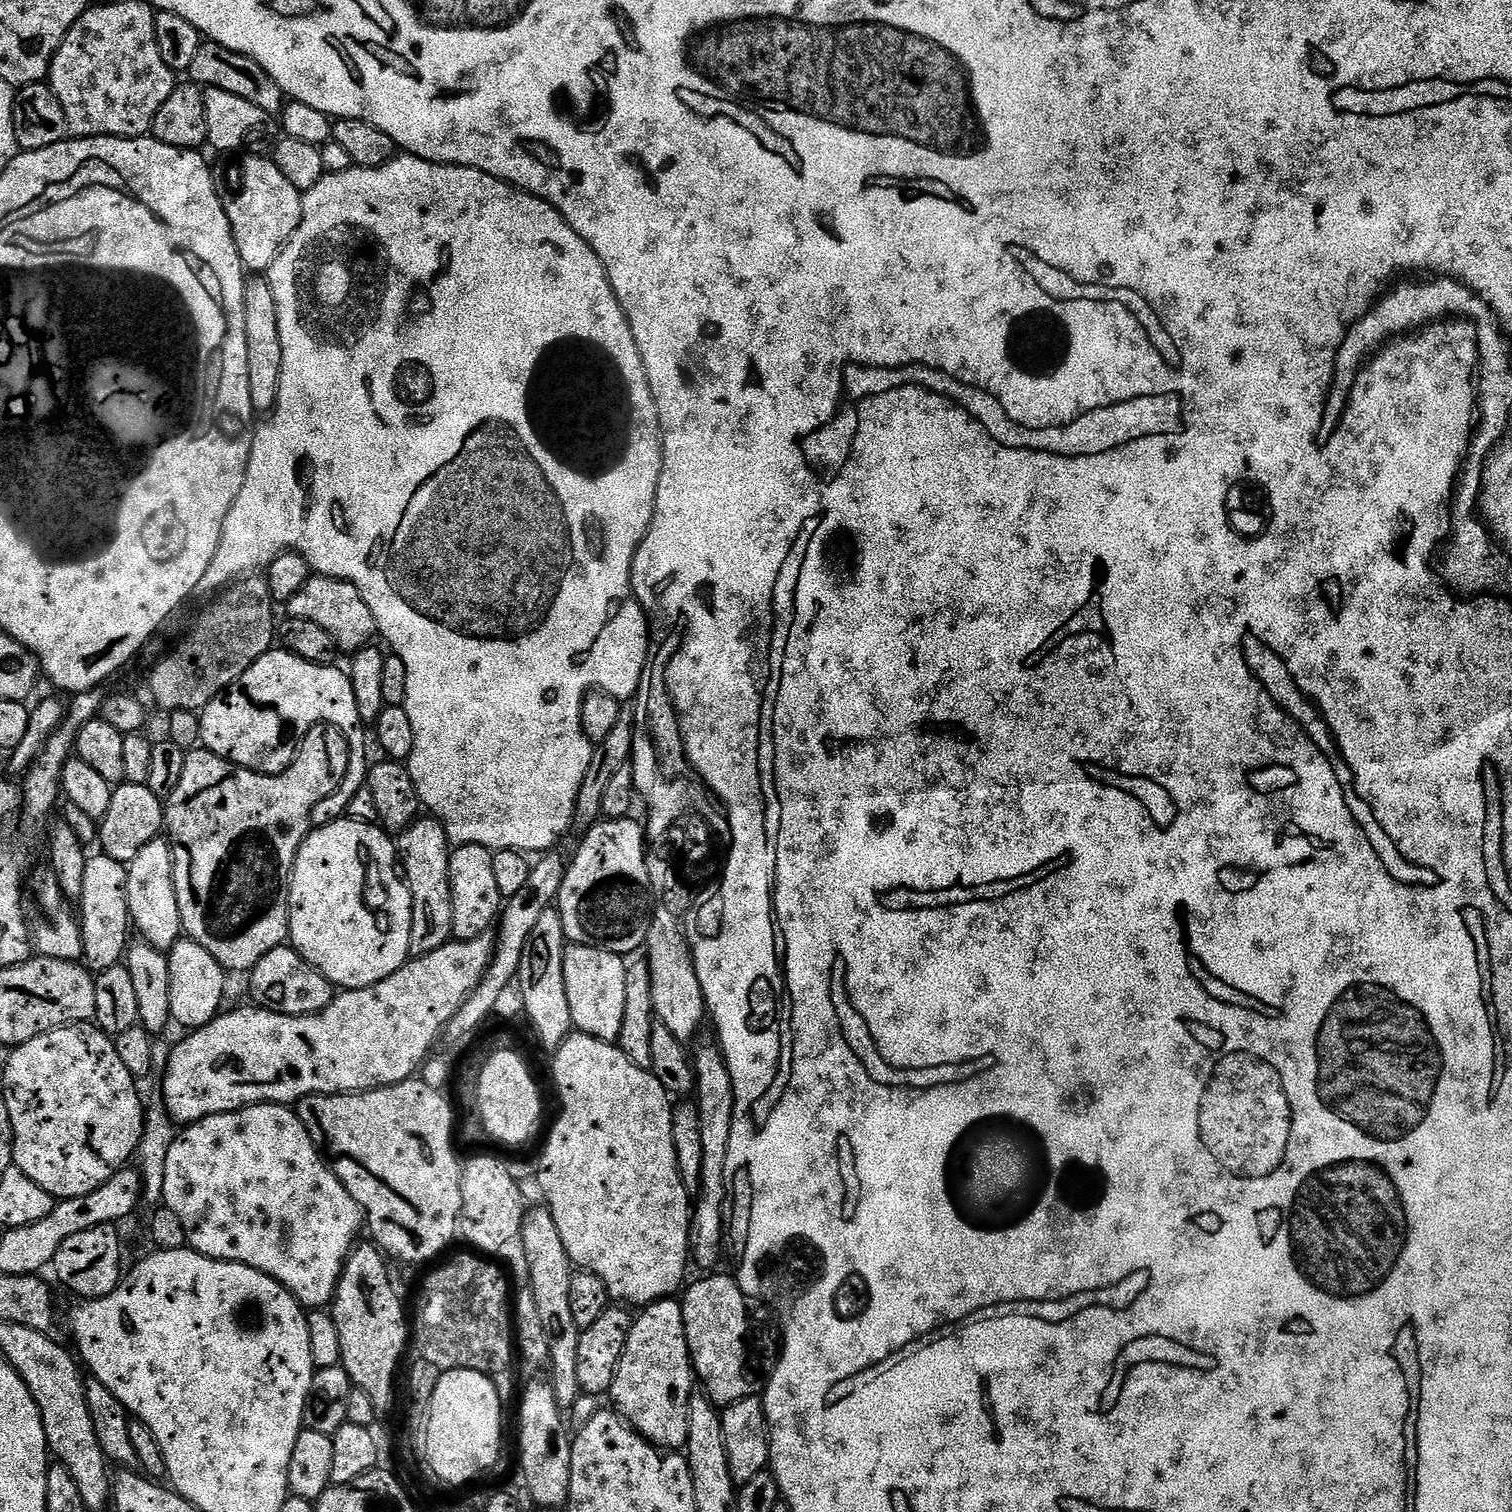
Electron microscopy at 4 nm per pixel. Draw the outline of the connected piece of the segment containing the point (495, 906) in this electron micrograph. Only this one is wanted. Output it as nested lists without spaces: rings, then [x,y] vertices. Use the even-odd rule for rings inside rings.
[[[462,844],[450,852],[450,894],[452,895],[452,934],[457,940],[473,940],[485,935],[502,912],[502,897],[494,878],[492,852],[477,844]]]

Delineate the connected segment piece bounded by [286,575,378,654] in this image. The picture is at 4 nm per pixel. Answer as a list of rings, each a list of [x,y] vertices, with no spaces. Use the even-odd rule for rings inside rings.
[[[313,575],[306,586],[302,586],[302,590],[288,600],[286,611],[289,617],[303,617],[310,622],[318,622],[318,626],[322,626],[322,630],[326,630],[326,634],[334,638],[341,653],[355,654],[360,649],[369,647],[373,643],[372,635],[375,637],[378,632],[374,614],[370,606],[366,606],[362,594],[358,594],[358,590],[350,582],[336,580],[332,576]]]

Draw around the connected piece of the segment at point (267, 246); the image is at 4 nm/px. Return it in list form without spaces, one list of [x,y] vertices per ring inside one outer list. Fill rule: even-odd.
[[[248,154],[243,160],[240,189],[232,197],[227,197],[224,209],[245,269],[252,274],[264,274],[288,245],[294,230],[298,230],[304,201],[302,194],[290,186],[282,170],[278,170],[270,158]]]

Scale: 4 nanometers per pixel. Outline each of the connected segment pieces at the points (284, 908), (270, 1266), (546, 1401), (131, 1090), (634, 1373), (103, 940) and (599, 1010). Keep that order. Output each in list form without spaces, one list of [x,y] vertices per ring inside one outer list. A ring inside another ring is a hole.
[[[315,724],[305,734],[304,739],[298,745],[296,760],[287,770],[276,776],[264,776],[261,772],[251,772],[242,766],[223,760],[207,750],[200,752],[189,751],[186,755],[186,766],[182,766],[182,778],[175,788],[174,794],[166,797],[164,819],[166,821],[166,836],[172,845],[172,861],[174,862],[174,890],[178,898],[178,910],[180,911],[180,927],[186,933],[187,939],[198,942],[214,954],[214,958],[229,973],[247,973],[259,960],[266,958],[270,950],[281,947],[288,940],[288,888],[292,885],[292,871],[298,850],[310,829],[313,827],[312,813],[327,796],[332,795],[337,787],[337,777],[332,777],[332,752],[328,749],[329,729],[322,724]]]
[[[249,1104],[247,1108],[239,1108],[236,1112],[214,1114],[196,1124],[187,1125],[170,1146],[170,1154],[166,1154],[166,1182],[162,1204],[163,1207],[174,1210],[174,1214],[178,1214],[178,1222],[182,1222],[182,1230],[186,1230],[187,1247],[209,1256],[212,1260],[229,1260],[231,1264],[245,1264],[274,1278],[308,1310],[324,1310],[331,1305],[340,1275],[344,1272],[344,1264],[358,1243],[356,1235],[359,1234],[360,1228],[362,1232],[366,1224],[364,1213],[354,1202],[346,1186],[342,1186],[340,1179],[332,1173],[327,1159],[310,1138],[304,1123],[296,1117],[291,1107],[282,1104]]]
[[[551,1383],[532,1384],[519,1397],[520,1400],[520,1472],[524,1475],[524,1484],[528,1487],[528,1496],[540,1508],[563,1509],[570,1494],[570,1454],[572,1453],[572,1436],[564,1429],[562,1409]]]
[[[65,1026],[55,1028],[53,1032],[42,1034],[25,1044],[17,1044],[11,1049],[12,1057],[8,1060],[8,1065],[4,1068],[4,1092],[2,1099],[6,1102],[6,1110],[10,1110],[10,1122],[12,1123],[12,1162],[15,1167],[26,1174],[42,1190],[46,1190],[52,1196],[60,1200],[69,1200],[79,1196],[89,1196],[94,1190],[98,1190],[110,1177],[119,1172],[121,1168],[129,1163],[128,1160],[137,1155],[140,1147],[140,1139],[144,1133],[144,1118],[146,1115],[146,1104],[140,1101],[140,1092],[136,1089],[137,1077],[122,1066],[122,1058],[118,1058],[118,1050],[113,1037],[106,1032],[101,1032],[96,1026]]]
[[[676,1298],[661,1300],[647,1305],[641,1311],[644,1313],[633,1319],[610,1393],[615,1411],[661,1450],[688,1447],[688,1407],[694,1399],[694,1373],[680,1305]]]
[[[103,854],[88,856],[86,870],[82,874],[82,894],[78,901],[78,919],[80,922],[80,933],[84,943],[83,963],[89,972],[99,974],[117,967],[125,959],[130,937],[128,931],[133,931],[132,915],[128,909],[128,895],[126,894],[126,882],[128,881],[128,870],[125,865],[119,864],[114,858]]]
[[[568,944],[565,947],[566,998],[570,998],[570,1018],[575,1031],[599,1040],[619,1041],[626,1014],[627,969],[625,957],[613,952],[581,944]]]

